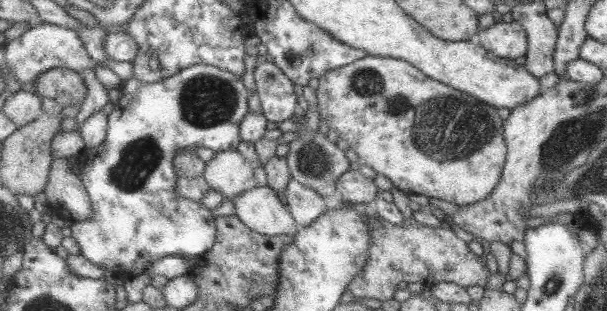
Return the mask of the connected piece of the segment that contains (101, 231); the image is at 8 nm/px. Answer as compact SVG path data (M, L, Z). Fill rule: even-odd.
M195 64L187 69L176 73L173 77L160 80L159 83L145 83L139 81L133 77L125 81L122 85L122 96L119 100L119 105L115 105L115 110L109 116L109 133L105 143L99 147L99 150L86 151L79 155L79 168L81 180L85 183L89 195L92 197L94 205L94 216L85 221L73 222L71 225L71 236L75 239L82 250L83 256L87 257L89 261L100 264L112 271L112 269L119 269L121 271L135 271L135 273L129 273L131 278L133 275L141 275L141 273L147 271L153 263L165 257L169 256L183 256L191 259L201 259L205 253L208 253L216 245L218 237L218 225L216 224L216 216L211 213L212 207L206 206L202 201L193 201L186 197L181 197L177 193L177 181L180 180L180 175L177 174L175 166L175 159L177 157L177 151L185 149L185 147L194 148L197 145L199 147L207 147L213 149L215 152L219 151L231 151L231 149L238 150L242 143L242 128L246 117L251 113L249 106L250 92L245 87L243 79L236 73L225 71L220 67L207 64Z

